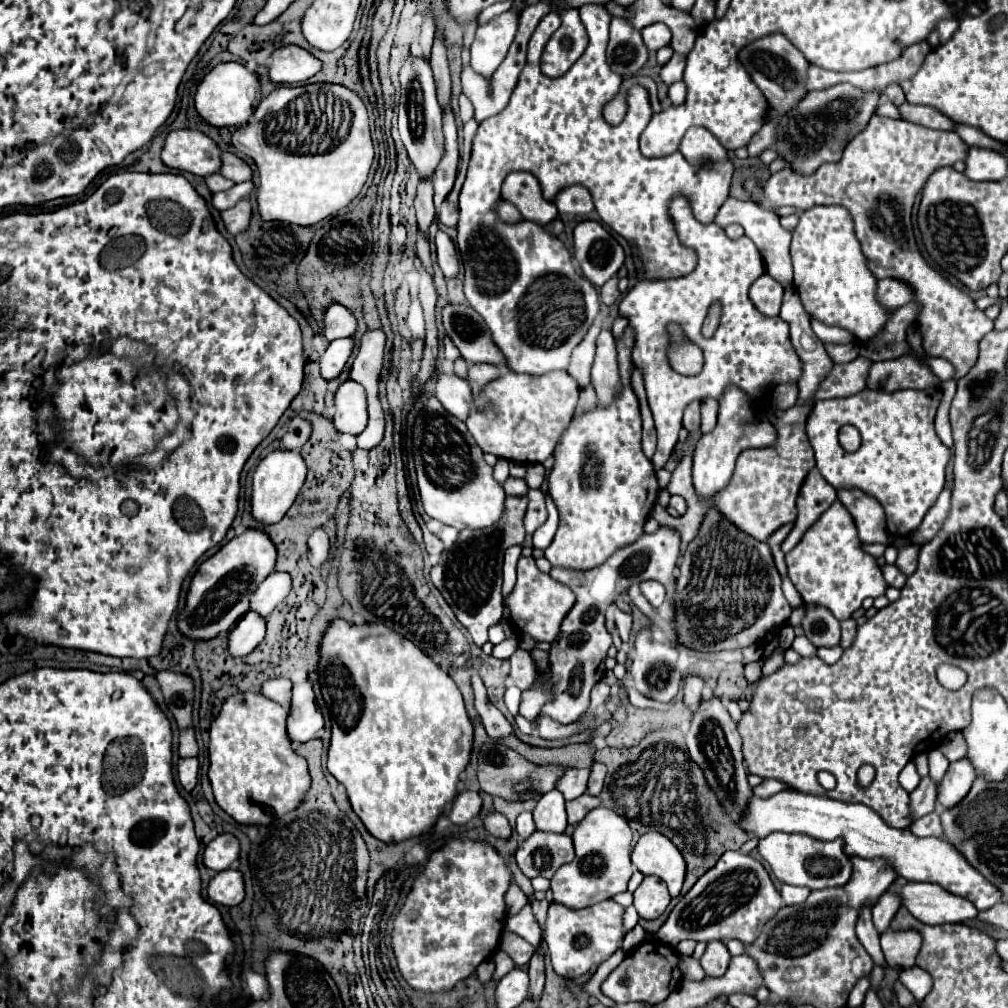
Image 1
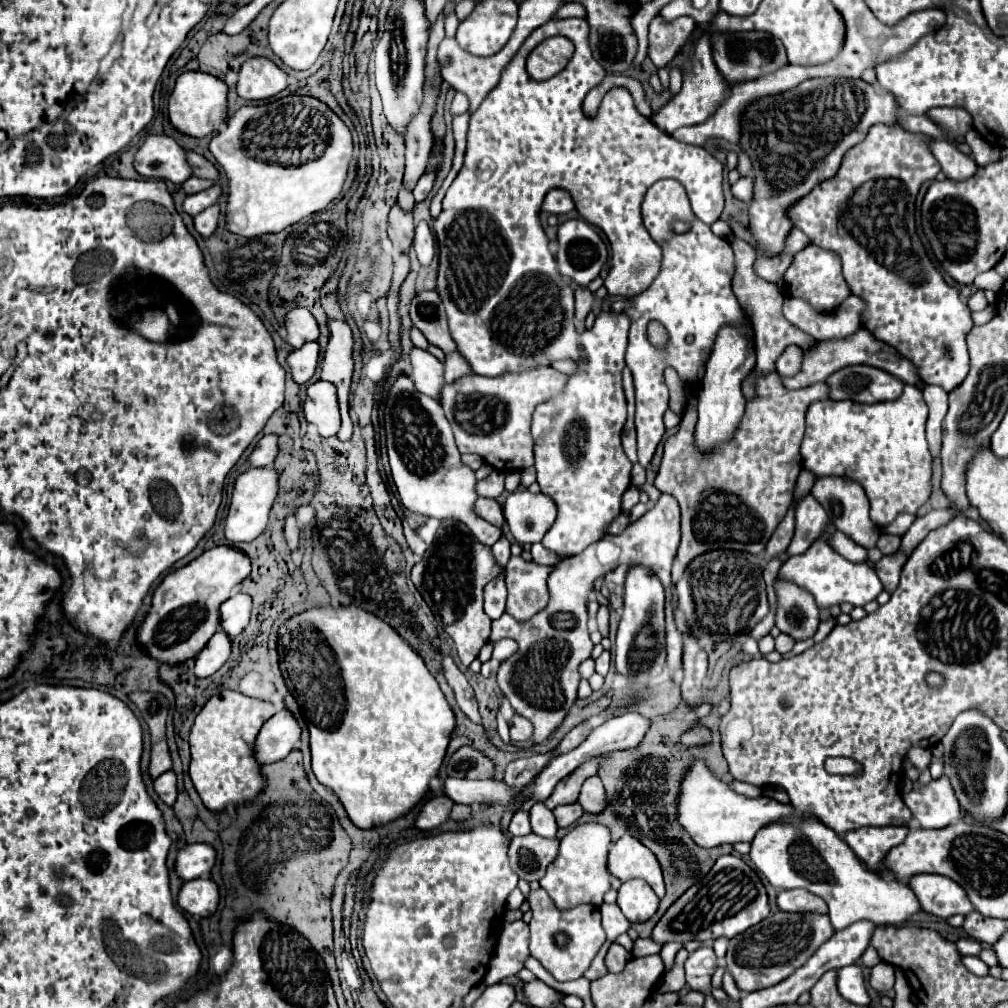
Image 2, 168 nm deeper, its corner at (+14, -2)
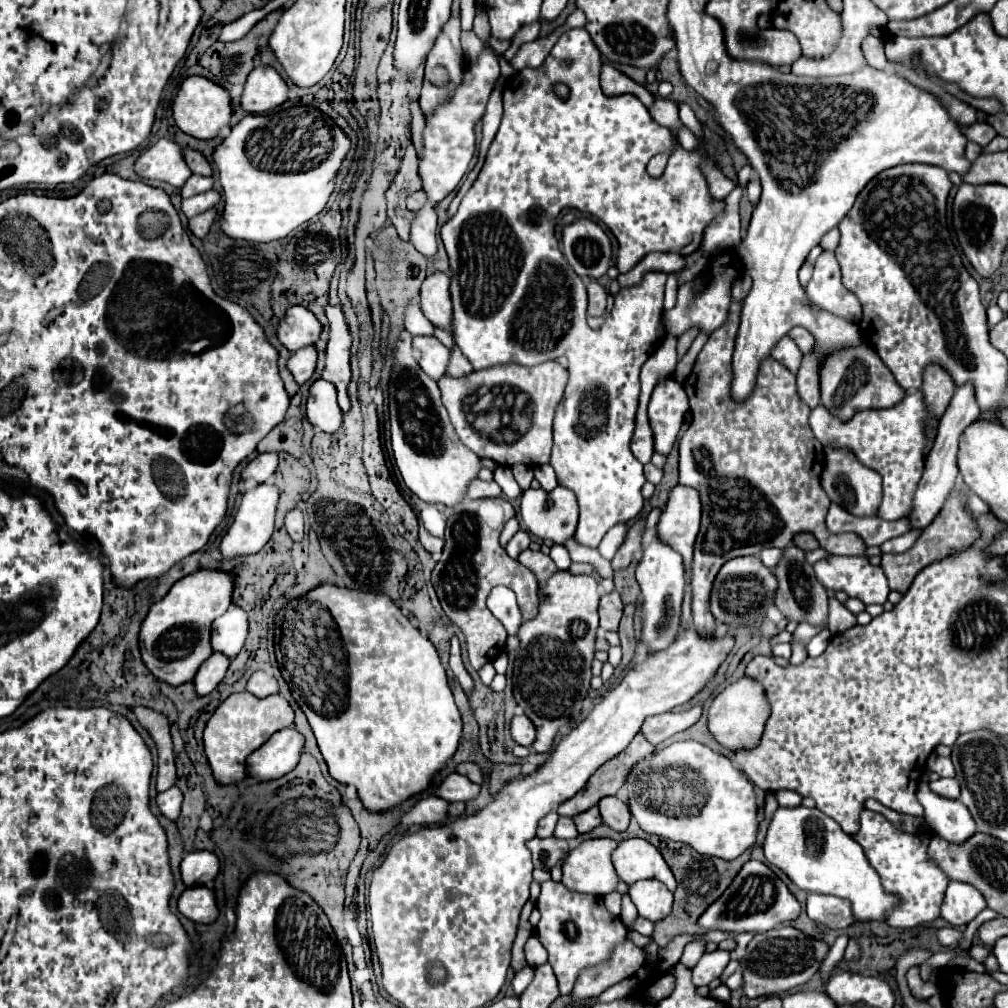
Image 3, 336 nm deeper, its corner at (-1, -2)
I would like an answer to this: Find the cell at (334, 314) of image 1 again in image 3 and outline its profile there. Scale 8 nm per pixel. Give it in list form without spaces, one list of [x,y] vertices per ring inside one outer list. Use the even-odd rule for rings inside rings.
[[[293,306],[287,310],[285,320],[277,326],[277,338],[291,350],[297,352],[305,346],[311,346],[319,340],[323,326],[315,314],[303,306]]]

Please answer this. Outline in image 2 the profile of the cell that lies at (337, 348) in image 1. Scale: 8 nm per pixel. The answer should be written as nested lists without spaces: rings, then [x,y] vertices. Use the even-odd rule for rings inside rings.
[[[308,342],[298,350],[292,350],[288,354],[288,366],[292,372],[292,380],[298,384],[306,384],[312,376],[312,372],[316,370],[316,362],[318,362],[318,352],[320,346],[318,342]]]

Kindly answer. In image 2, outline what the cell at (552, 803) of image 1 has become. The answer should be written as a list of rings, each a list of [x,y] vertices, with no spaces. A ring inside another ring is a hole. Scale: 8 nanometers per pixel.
[[[542,802],[532,806],[530,820],[532,820],[532,832],[534,834],[540,834],[544,838],[556,838],[558,824],[554,820],[554,814],[546,806],[542,806]]]

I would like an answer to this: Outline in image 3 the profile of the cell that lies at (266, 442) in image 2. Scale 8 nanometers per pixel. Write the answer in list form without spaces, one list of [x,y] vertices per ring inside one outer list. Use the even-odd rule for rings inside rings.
[[[275,452],[259,454],[255,460],[247,464],[247,468],[241,472],[241,478],[255,480],[255,482],[269,482],[279,466],[279,456]]]

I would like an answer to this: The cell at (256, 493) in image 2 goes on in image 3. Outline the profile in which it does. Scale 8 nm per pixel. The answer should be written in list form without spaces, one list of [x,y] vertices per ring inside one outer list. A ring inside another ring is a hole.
[[[273,482],[257,484],[253,490],[247,490],[243,494],[243,500],[241,500],[241,506],[237,510],[237,516],[235,516],[231,528],[227,530],[227,534],[223,536],[221,546],[219,546],[223,558],[253,554],[253,552],[259,552],[267,544],[267,540],[271,538],[273,528],[275,528],[277,502],[279,502],[279,488]]]

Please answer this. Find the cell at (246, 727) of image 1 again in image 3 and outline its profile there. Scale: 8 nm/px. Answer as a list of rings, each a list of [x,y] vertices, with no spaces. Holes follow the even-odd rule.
[[[249,692],[231,694],[213,712],[203,732],[205,756],[213,770],[215,782],[221,786],[243,782],[247,778],[247,756],[251,756],[259,746],[263,746],[271,738],[271,734],[287,726],[293,726],[293,708],[283,696],[275,694],[267,698],[257,698]]]

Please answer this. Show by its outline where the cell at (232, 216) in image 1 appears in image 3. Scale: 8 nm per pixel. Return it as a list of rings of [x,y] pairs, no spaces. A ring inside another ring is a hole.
[[[207,210],[195,218],[189,220],[189,230],[197,236],[197,238],[205,238],[215,222],[215,216],[217,216],[217,210]]]

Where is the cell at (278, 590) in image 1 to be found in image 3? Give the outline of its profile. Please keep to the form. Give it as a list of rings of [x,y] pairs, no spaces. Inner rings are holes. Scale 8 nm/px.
[[[233,604],[223,616],[219,616],[213,622],[211,646],[215,652],[229,654],[229,658],[233,660],[245,646],[247,632],[249,632],[249,616],[241,606]]]

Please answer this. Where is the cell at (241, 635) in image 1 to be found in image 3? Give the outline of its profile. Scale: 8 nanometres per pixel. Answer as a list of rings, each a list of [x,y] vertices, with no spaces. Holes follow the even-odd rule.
[[[213,652],[211,658],[207,658],[207,660],[201,664],[199,672],[195,674],[195,680],[193,680],[193,682],[195,682],[197,694],[201,694],[201,696],[209,694],[209,692],[225,678],[227,668],[229,668],[229,662],[231,662],[231,660],[229,660],[225,654]]]

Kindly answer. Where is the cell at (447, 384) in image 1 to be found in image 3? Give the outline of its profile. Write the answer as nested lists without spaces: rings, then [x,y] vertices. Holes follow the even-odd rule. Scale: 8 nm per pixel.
[[[415,336],[413,346],[417,350],[421,350],[419,366],[423,368],[423,372],[429,378],[439,380],[443,374],[447,374],[447,364],[449,364],[451,350],[445,348],[435,336]]]

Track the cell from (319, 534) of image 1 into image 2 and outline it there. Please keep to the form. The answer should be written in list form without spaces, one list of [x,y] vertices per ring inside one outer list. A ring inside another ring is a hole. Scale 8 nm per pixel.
[[[290,514],[284,522],[284,538],[290,546],[290,550],[296,550],[298,548],[298,542],[300,542],[300,528],[296,524],[296,518]]]

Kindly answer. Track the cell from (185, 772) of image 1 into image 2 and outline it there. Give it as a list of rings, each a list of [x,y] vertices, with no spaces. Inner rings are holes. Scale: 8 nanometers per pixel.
[[[172,770],[164,772],[154,780],[154,790],[166,806],[172,806],[176,802],[176,774]]]

